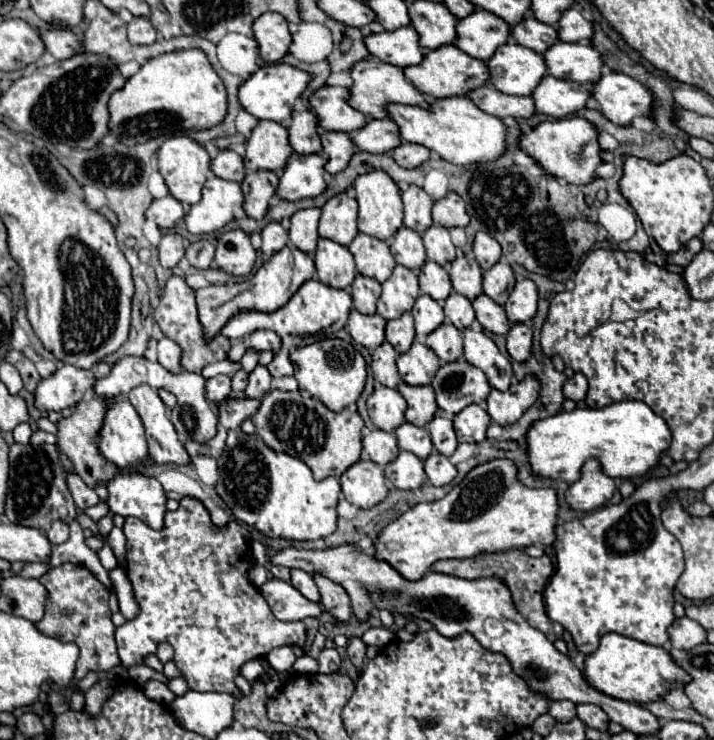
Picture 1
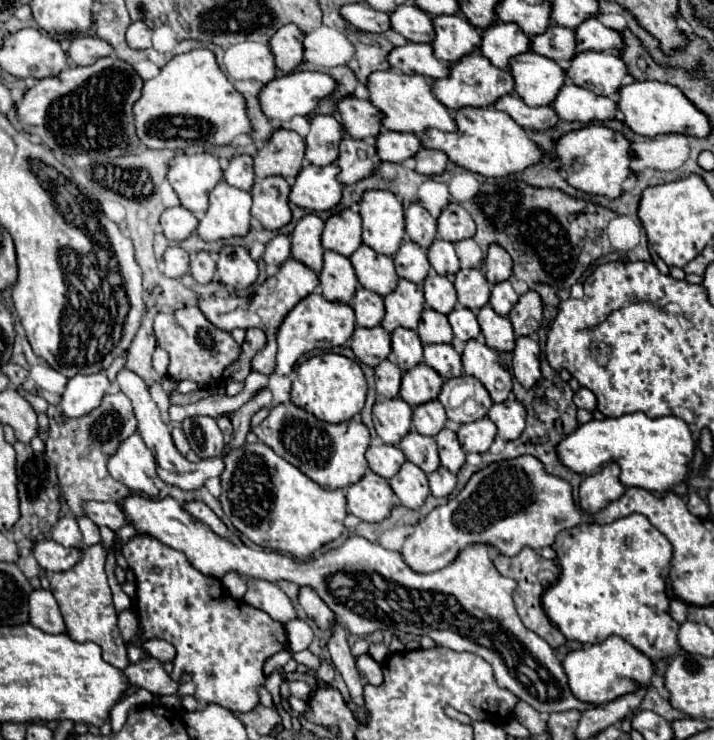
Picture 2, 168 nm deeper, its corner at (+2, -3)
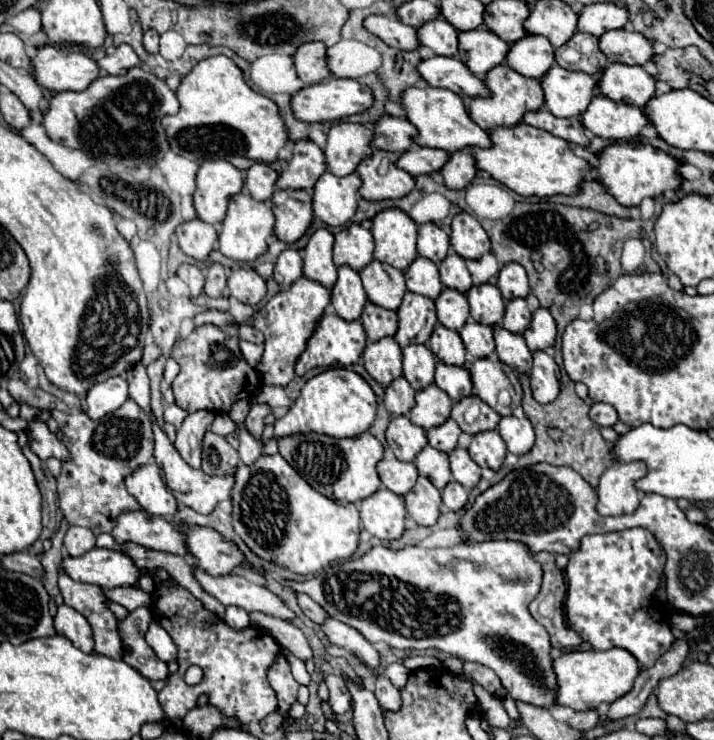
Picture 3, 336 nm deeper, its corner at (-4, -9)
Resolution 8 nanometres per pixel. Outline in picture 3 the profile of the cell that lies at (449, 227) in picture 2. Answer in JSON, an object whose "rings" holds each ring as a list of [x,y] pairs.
{"rings":[[[460,212],[452,220],[450,244],[464,260],[478,260],[490,254],[490,238],[480,222],[468,212]]]}

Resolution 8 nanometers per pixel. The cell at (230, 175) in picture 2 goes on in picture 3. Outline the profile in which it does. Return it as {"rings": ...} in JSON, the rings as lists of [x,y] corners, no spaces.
{"rings":[[[256,162],[248,174],[246,174],[246,184],[244,188],[250,192],[250,196],[254,200],[270,200],[272,194],[274,194],[274,186],[276,186],[276,180],[278,180],[278,172],[274,168],[270,168],[268,164],[262,164],[262,162]]]}

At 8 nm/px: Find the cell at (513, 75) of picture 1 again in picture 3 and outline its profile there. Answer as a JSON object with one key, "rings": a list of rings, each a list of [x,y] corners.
{"rings":[[[552,66],[542,80],[546,108],[560,116],[580,116],[598,90],[598,80],[584,72],[572,72],[560,66]]]}

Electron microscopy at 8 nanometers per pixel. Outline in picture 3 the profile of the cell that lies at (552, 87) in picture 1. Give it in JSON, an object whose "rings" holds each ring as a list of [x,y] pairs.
{"rings":[[[596,96],[580,120],[596,136],[614,142],[632,140],[640,136],[640,130],[646,124],[650,124],[648,116],[640,108],[628,106],[624,102],[614,102],[604,96]]]}

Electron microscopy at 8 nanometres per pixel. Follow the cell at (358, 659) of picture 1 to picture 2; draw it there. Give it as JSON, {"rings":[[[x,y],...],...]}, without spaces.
{"rings":[[[370,654],[358,656],[356,668],[358,668],[362,680],[366,680],[368,684],[380,684],[382,682],[382,666]]]}

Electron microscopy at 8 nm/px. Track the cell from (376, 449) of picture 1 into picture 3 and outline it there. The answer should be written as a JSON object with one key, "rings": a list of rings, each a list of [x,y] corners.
{"rings":[[[382,460],[378,464],[378,474],[380,480],[384,484],[384,488],[388,488],[390,492],[404,496],[408,494],[416,480],[418,480],[418,470],[412,462],[400,462],[400,460]]]}

